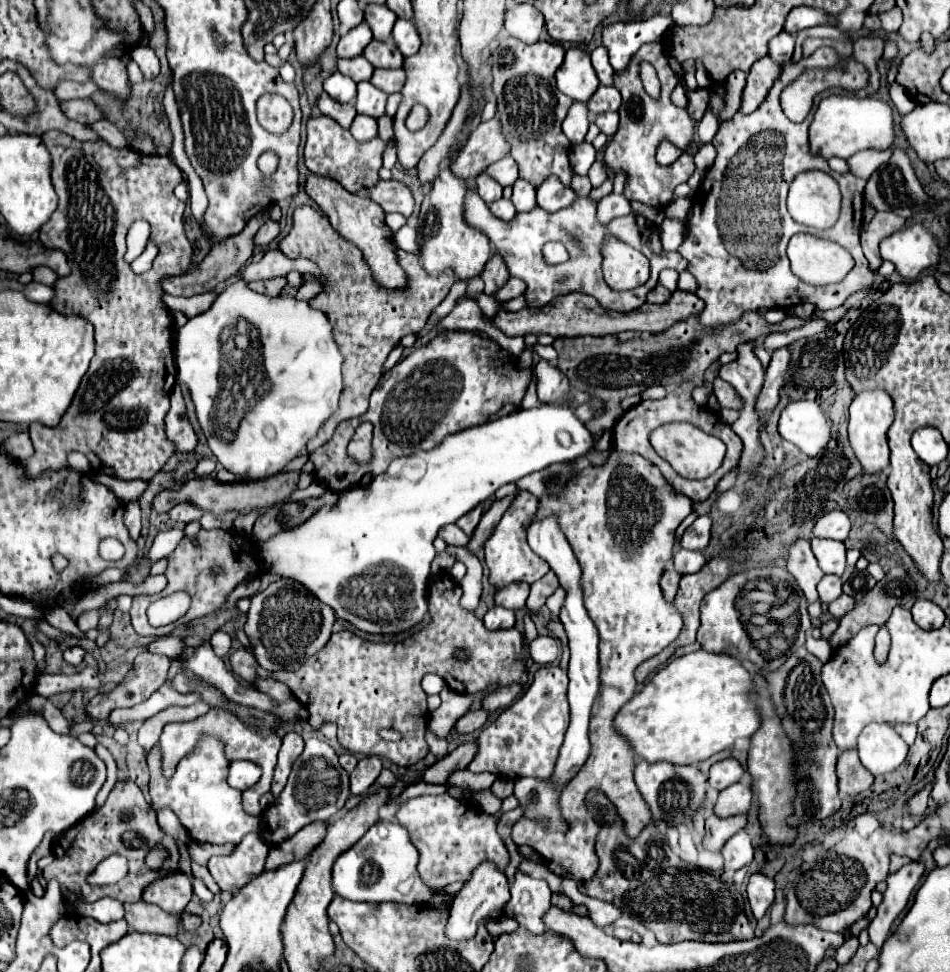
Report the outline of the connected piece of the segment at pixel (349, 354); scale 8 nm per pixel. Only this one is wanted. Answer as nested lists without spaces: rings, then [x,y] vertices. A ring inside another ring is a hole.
[[[309,205],[297,207],[293,213],[293,229],[281,239],[279,251],[291,259],[311,259],[321,269],[327,283],[321,293],[315,295],[309,305],[323,311],[333,325],[333,339],[343,355],[343,393],[337,411],[321,425],[315,439],[307,443],[307,451],[315,451],[331,439],[335,427],[351,417],[361,417],[369,407],[369,395],[383,375],[383,363],[399,339],[407,333],[417,333],[427,323],[431,311],[447,297],[455,277],[451,273],[429,275],[419,263],[415,253],[397,253],[401,267],[409,275],[407,289],[387,291],[373,281],[371,269],[363,261],[363,253],[349,241],[343,241],[339,233],[331,229],[331,223],[323,213]]]

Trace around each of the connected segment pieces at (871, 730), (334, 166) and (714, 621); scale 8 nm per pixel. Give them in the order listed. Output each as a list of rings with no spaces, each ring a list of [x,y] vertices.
[[[871,723],[861,731],[857,739],[857,751],[861,763],[873,775],[883,775],[897,769],[905,761],[907,743],[889,725]]]
[[[319,115],[311,117],[307,121],[307,145],[305,145],[305,165],[311,173],[321,177],[331,177],[337,183],[341,183],[349,193],[359,193],[361,189],[367,189],[379,181],[379,169],[381,169],[381,157],[387,143],[379,137],[359,143],[353,141],[351,133],[347,129],[341,129],[337,121],[331,117]]]
[[[767,565],[767,567],[751,567],[743,573],[737,573],[733,577],[729,577],[725,583],[721,583],[717,589],[713,589],[711,593],[707,593],[707,597],[703,599],[701,605],[701,627],[697,631],[697,641],[701,643],[701,649],[705,651],[715,651],[715,653],[727,653],[727,649],[731,649],[733,657],[741,657],[741,659],[749,659],[751,663],[755,663],[759,669],[769,671],[767,661],[763,659],[763,655],[753,647],[745,627],[739,621],[739,611],[735,609],[735,599],[739,595],[739,591],[743,589],[743,585],[751,579],[772,579],[773,582],[791,581],[791,585],[795,587],[794,578],[789,575],[787,569],[777,567],[777,565]]]

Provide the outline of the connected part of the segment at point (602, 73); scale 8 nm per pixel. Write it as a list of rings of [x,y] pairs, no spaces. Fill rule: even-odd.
[[[603,45],[591,51],[591,61],[593,61],[593,67],[595,67],[595,73],[597,73],[599,81],[601,81],[603,85],[613,85],[613,75],[615,75],[615,71],[613,71],[613,67],[611,67],[611,63],[609,63],[607,49],[603,49]]]

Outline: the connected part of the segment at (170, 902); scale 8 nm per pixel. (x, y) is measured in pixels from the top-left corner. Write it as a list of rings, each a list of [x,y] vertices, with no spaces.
[[[175,873],[167,879],[151,883],[143,893],[143,901],[159,905],[163,911],[171,915],[181,915],[187,903],[191,901],[191,895],[193,887],[189,877],[185,873]]]

